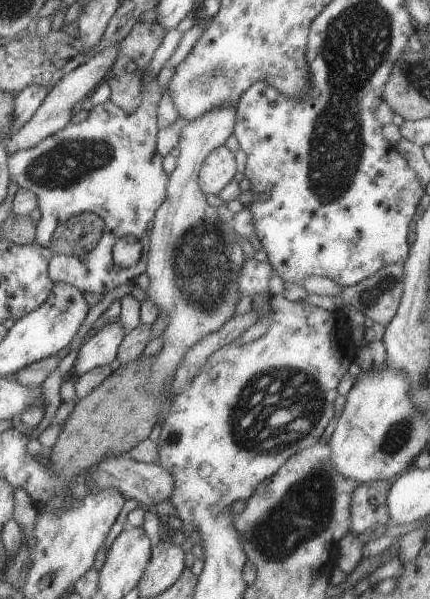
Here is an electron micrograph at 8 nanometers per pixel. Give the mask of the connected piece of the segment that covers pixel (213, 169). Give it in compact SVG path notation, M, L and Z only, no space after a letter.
M222 144L212 149L202 160L197 177L198 185L205 196L216 196L236 172L234 153Z

